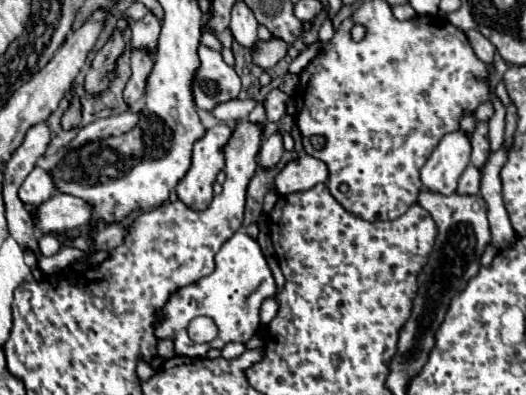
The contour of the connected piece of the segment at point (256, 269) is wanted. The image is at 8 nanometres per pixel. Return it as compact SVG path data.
M238 231L234 233L222 249L216 253L216 269L208 277L202 277L200 281L178 289L170 295L166 307L164 307L164 321L156 321L156 337L166 339L170 337L174 341L174 353L186 355L186 357L204 357L204 343L194 343L188 337L188 323L198 317L206 315L210 317L216 327L218 335L208 345L214 349L222 349L230 341L246 343L260 325L260 305L266 297L272 297L276 293L276 281L274 275L260 251L260 245L250 235Z

